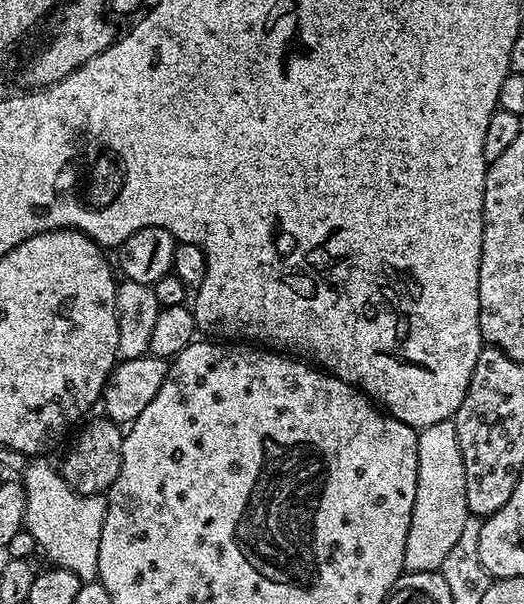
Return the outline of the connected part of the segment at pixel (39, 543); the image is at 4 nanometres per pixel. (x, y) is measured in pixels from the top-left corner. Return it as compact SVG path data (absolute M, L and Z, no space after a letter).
M46 455L32 456L21 473L25 490L25 530L33 534L35 547L48 556L56 568L73 570L77 578L91 582L99 574L101 526L105 522L107 501L102 495L79 496L63 481L60 469L47 461Z

